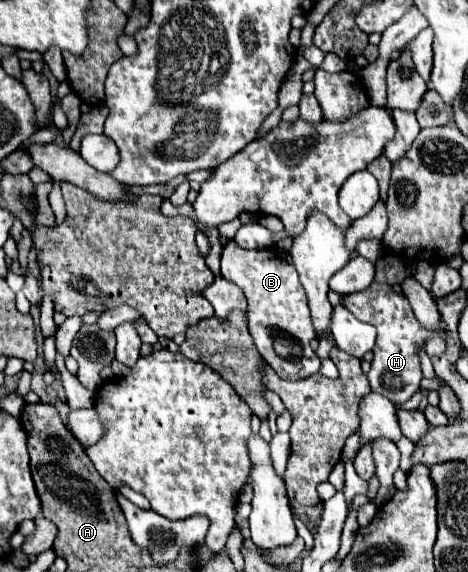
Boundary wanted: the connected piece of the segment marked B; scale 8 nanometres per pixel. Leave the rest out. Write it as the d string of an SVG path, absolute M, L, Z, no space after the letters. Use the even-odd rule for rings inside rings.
M230 240L222 250L220 264L222 276L240 286L248 300L248 328L266 364L284 380L304 380L316 374L320 358L310 348L310 340L314 338L310 308L290 256L280 248L244 250Z

